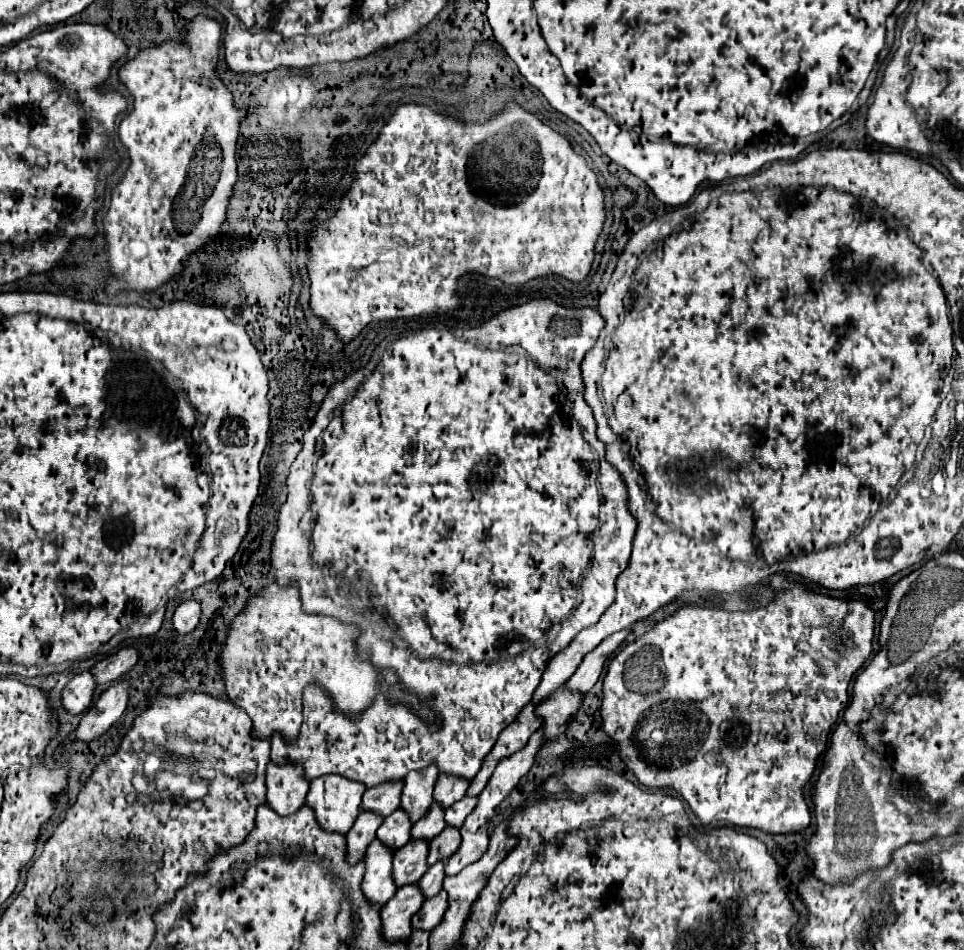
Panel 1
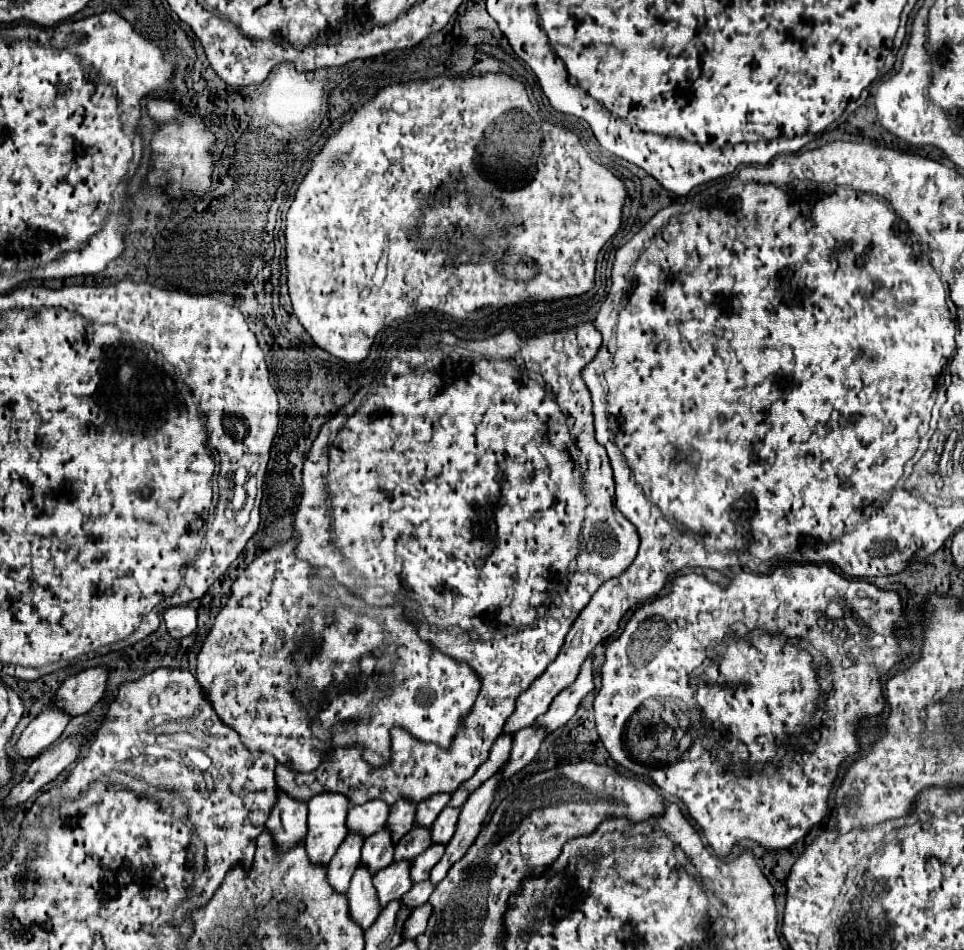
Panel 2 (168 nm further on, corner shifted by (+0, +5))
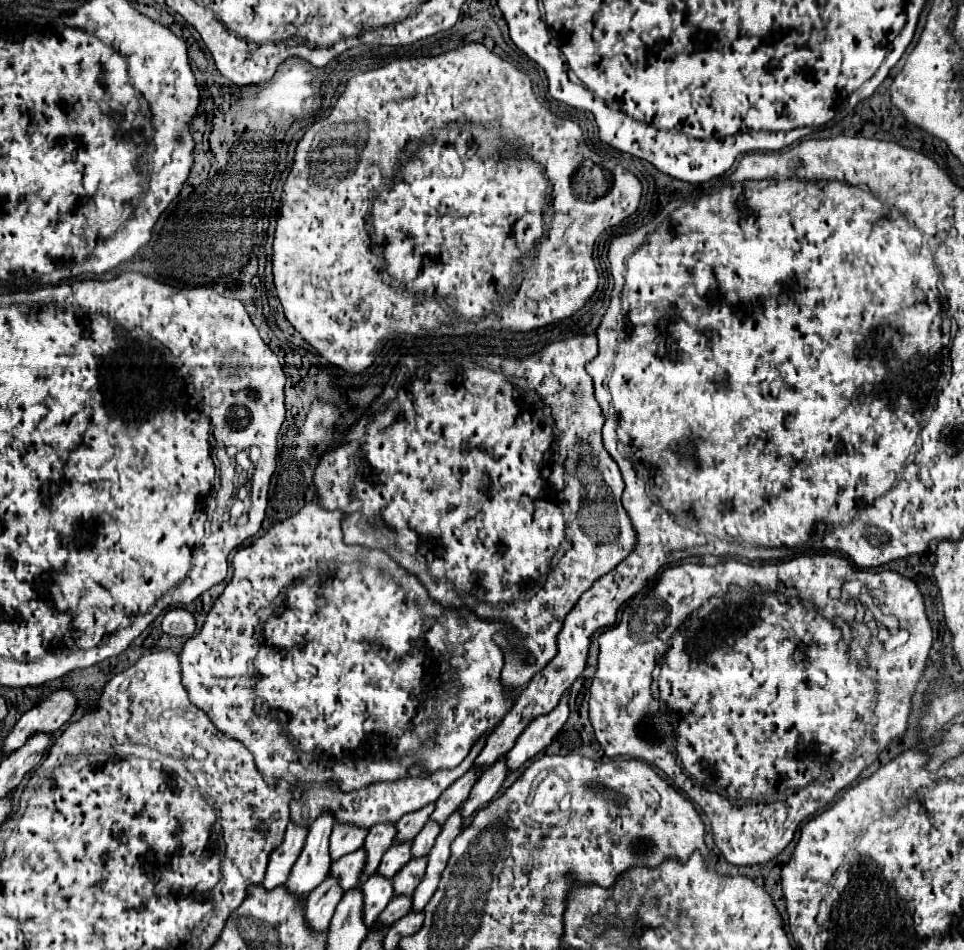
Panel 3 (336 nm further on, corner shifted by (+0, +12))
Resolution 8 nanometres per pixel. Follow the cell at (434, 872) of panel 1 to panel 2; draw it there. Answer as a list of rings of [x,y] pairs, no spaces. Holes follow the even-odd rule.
[[[420,882],[420,884],[414,884],[412,890],[408,890],[404,896],[402,896],[402,902],[408,906],[408,908],[416,908],[424,902],[428,902],[430,894],[434,892],[434,884],[430,882]]]

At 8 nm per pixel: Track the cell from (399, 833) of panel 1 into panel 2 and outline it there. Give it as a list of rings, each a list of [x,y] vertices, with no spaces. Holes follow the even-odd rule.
[[[380,830],[364,840],[362,846],[362,862],[368,864],[372,872],[378,872],[380,868],[388,866],[394,858],[394,842],[390,830]]]

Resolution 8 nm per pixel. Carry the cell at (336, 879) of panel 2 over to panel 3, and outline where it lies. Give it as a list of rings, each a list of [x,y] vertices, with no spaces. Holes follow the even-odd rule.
[[[328,875],[324,883],[320,883],[320,887],[316,887],[316,891],[312,891],[312,895],[306,901],[304,919],[308,927],[316,933],[326,931],[340,899],[342,899],[342,891],[336,891],[336,883],[332,883],[332,877]]]

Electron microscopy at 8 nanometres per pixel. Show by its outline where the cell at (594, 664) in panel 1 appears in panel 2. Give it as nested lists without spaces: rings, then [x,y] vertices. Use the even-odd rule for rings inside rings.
[[[588,656],[580,668],[578,678],[574,680],[572,686],[564,688],[550,704],[548,712],[542,714],[536,724],[542,724],[548,732],[554,732],[556,728],[560,728],[562,724],[566,724],[578,710],[580,700],[594,690],[594,682],[592,682],[592,656]]]

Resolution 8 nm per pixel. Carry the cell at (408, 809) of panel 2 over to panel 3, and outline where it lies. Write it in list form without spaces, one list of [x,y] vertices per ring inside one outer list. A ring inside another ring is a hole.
[[[372,827],[372,831],[368,831],[366,841],[364,841],[364,851],[366,851],[366,865],[364,871],[360,875],[360,881],[354,885],[354,889],[360,889],[366,879],[376,873],[382,855],[392,847],[392,835],[396,835],[396,827]]]

